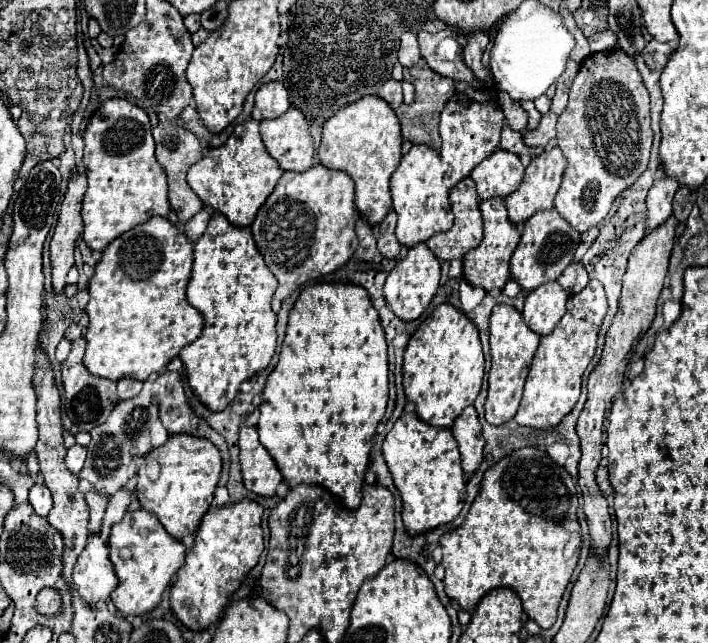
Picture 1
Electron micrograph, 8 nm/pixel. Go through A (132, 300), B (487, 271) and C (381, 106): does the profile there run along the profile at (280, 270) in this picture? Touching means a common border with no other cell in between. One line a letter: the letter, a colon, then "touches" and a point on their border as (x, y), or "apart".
A: apart
B: apart
C: touches (346, 173)

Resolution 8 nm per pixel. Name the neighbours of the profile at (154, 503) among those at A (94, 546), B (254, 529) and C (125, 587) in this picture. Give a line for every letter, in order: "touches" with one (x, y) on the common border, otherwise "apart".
A: apart
B: touches (202, 518)
C: touches (161, 523)

